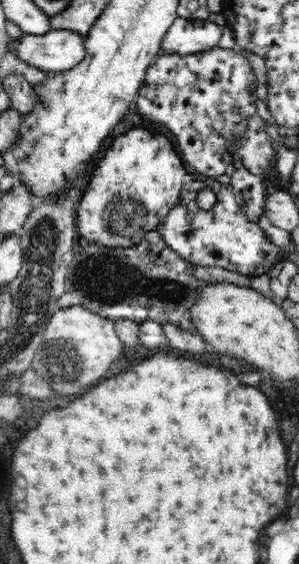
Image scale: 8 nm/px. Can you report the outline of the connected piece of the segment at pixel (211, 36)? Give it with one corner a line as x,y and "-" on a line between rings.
176,17
164,36
162,52
189,55
210,50
218,46
222,29
215,22

